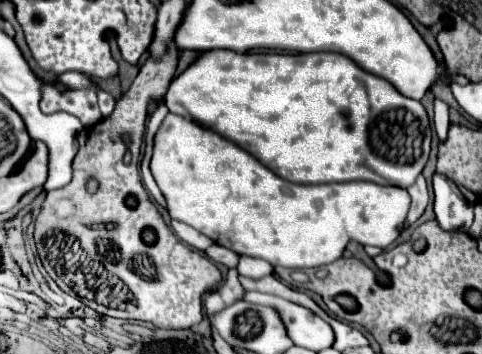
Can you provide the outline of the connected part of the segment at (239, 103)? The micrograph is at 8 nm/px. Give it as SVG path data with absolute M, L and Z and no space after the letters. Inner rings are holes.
M202 52L172 80L164 102L172 114L194 120L250 152L276 176L294 184L368 180L408 188L430 154L430 122L418 100L402 96L390 82L358 68L334 52L303 54Z

